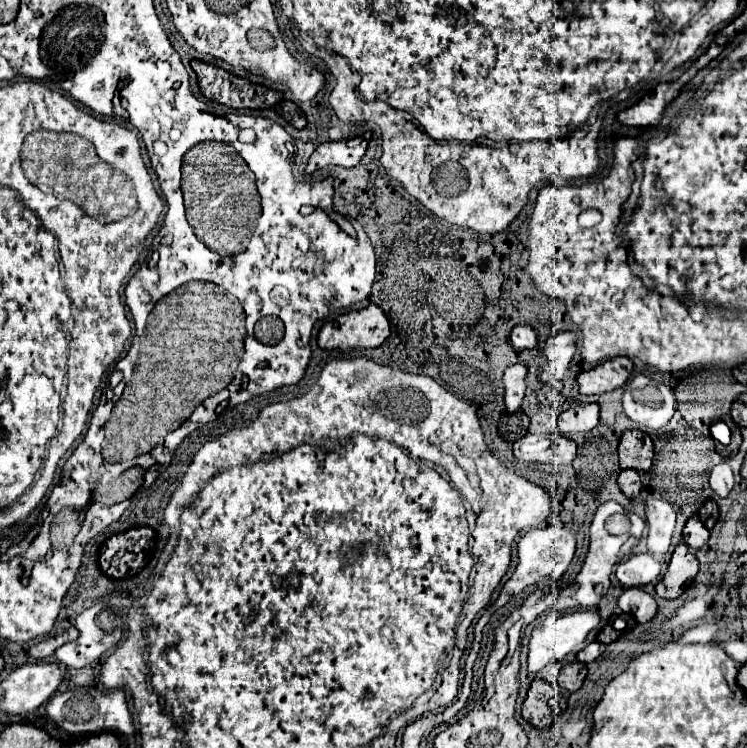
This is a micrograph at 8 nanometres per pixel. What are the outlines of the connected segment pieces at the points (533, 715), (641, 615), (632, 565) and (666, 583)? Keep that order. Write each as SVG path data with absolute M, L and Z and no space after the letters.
M535 679L527 691L527 699L523 703L523 719L537 729L551 729L555 723L555 715L549 709L549 699L557 693L557 687L545 679Z
M627 589L619 597L619 609L633 615L637 623L647 623L657 615L657 601L643 589Z
M649 553L629 557L615 571L623 587L643 587L647 583L655 583L659 579L659 573L661 573L661 565Z
M679 543L673 551L667 573L655 585L657 595L665 597L665 599L677 599L691 585L697 571L699 571L699 565L697 565L695 555L691 553L691 549L685 543Z

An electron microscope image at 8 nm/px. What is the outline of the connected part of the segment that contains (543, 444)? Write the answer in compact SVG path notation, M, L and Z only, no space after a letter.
M525 435L513 443L513 453L519 461L537 461L551 465L569 465L575 459L575 441L555 435Z

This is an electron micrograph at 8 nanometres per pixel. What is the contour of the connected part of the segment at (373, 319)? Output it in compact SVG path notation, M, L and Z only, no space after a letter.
M369 305L361 311L345 313L319 331L321 349L353 349L379 347L389 337L389 319L385 313Z

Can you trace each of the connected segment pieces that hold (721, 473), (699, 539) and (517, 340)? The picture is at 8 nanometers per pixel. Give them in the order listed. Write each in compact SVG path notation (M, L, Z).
M725 463L715 465L711 471L711 477L709 477L709 483L711 483L711 489L719 497L727 497L731 491L731 467Z
M693 515L685 529L683 529L683 541L691 547L691 549L701 549L707 541L709 541L709 531L705 529L705 525L701 523L701 519L697 515Z
M517 325L511 331L511 343L515 349L533 349L537 345L537 335L529 325Z

